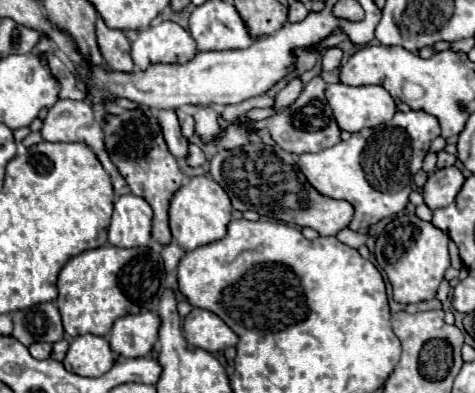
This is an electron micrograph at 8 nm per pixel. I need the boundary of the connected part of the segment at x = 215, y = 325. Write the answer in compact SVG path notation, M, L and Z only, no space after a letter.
M193 307L183 321L183 335L189 345L209 353L237 345L237 335L211 311Z

